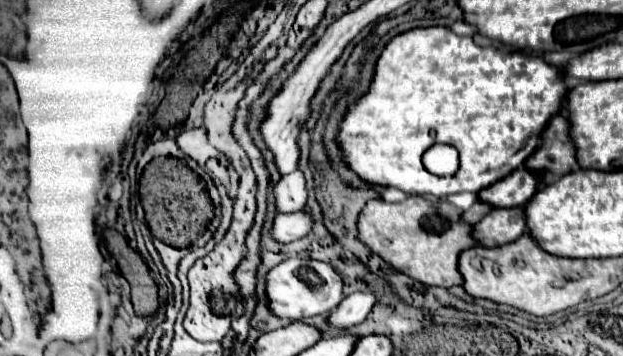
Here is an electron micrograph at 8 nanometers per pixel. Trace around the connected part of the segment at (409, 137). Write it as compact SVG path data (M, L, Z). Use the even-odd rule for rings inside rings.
M447 26L415 28L395 36L385 46L367 96L347 112L341 124L339 144L345 150L347 164L369 184L395 186L405 194L433 194L437 198L457 192L477 194L523 166L525 158L537 150L541 130L545 130L549 118L563 110L567 92L563 70L547 64L543 56L477 46L471 36L457 36ZM433 142L451 144L459 150L461 166L455 176L439 178L419 164L419 158Z

